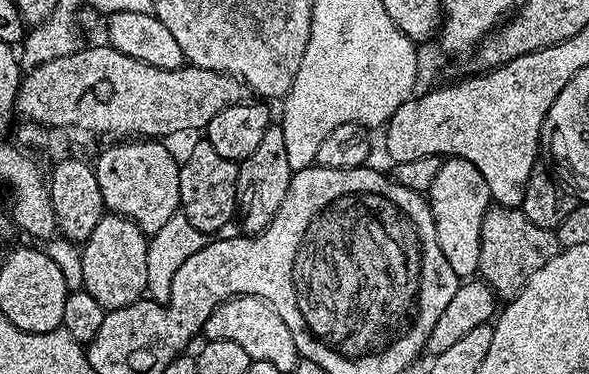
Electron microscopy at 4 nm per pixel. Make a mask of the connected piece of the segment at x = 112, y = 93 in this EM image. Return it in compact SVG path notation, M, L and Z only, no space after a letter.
M103 45L103 47L86 47L68 53L64 57L56 57L56 61L48 61L39 67L29 68L23 74L22 82L18 84L18 102L16 111L23 120L40 123L43 127L51 129L63 129L62 127L79 127L82 131L99 131L102 135L114 135L110 137L166 137L162 135L178 135L181 131L198 131L201 132L208 125L208 121L212 121L212 117L216 117L216 113L220 113L220 109L231 107L237 103L243 102L247 98L248 88L242 80L235 75L225 75L219 71L212 69L200 69L183 65L176 69L156 69L152 65L148 65L144 61L136 61L132 57L128 57L124 53L120 53L115 47Z

